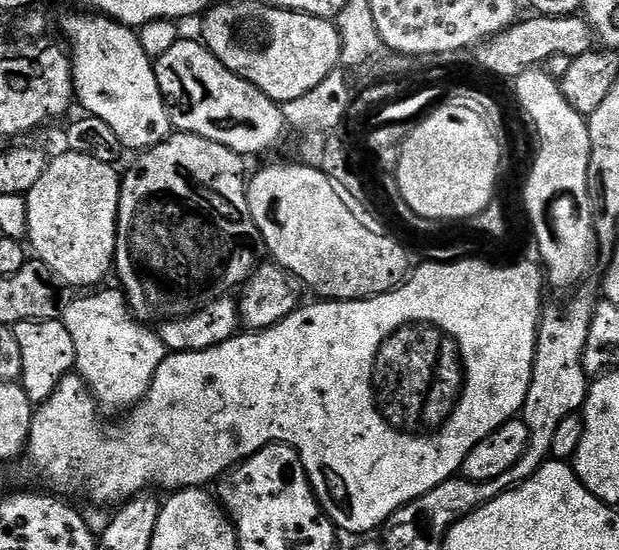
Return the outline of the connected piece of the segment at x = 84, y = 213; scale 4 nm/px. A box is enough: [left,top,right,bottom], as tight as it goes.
[26,152,121,291]

